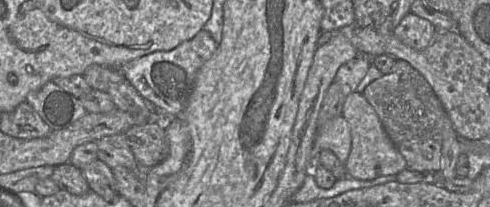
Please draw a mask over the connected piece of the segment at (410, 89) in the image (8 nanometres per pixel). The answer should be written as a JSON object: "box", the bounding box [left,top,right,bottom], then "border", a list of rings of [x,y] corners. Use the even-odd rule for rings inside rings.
{"box":[363,59,452,171],"border":[[[396,59],[392,71],[372,81],[363,92],[386,133],[414,171],[441,169],[443,130],[452,126],[441,102],[426,79],[408,62]]]}

